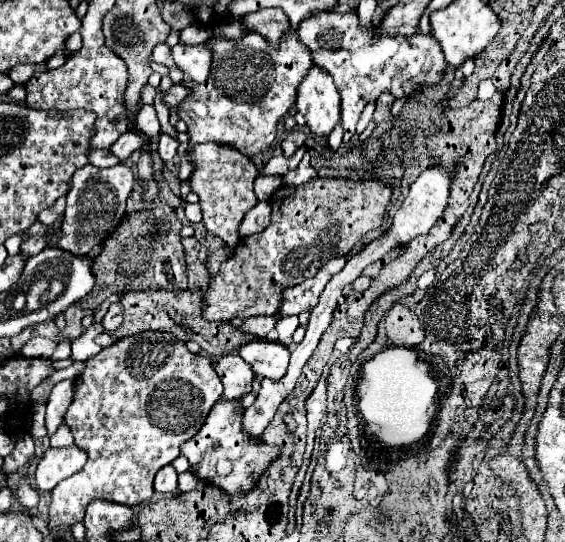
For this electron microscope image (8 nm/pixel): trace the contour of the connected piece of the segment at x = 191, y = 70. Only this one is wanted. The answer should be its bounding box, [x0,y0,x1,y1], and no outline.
[172,44,212,82]

